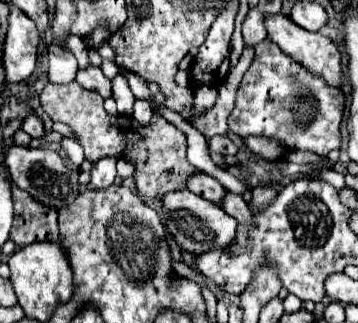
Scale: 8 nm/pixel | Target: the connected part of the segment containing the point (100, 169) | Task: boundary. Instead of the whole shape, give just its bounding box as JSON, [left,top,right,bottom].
[92,158,118,188]

